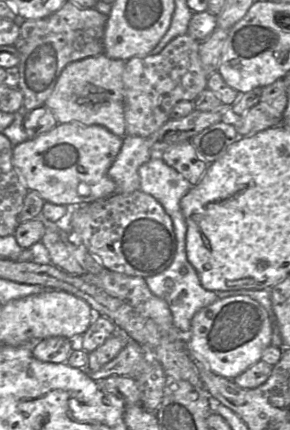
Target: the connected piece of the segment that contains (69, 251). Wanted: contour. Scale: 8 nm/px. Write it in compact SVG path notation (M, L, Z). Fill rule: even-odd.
M69 217L57 222L43 221L45 233L41 244L47 250L51 263L69 274L84 275L86 272L74 256L77 245L72 244L68 238L69 233L72 232Z

